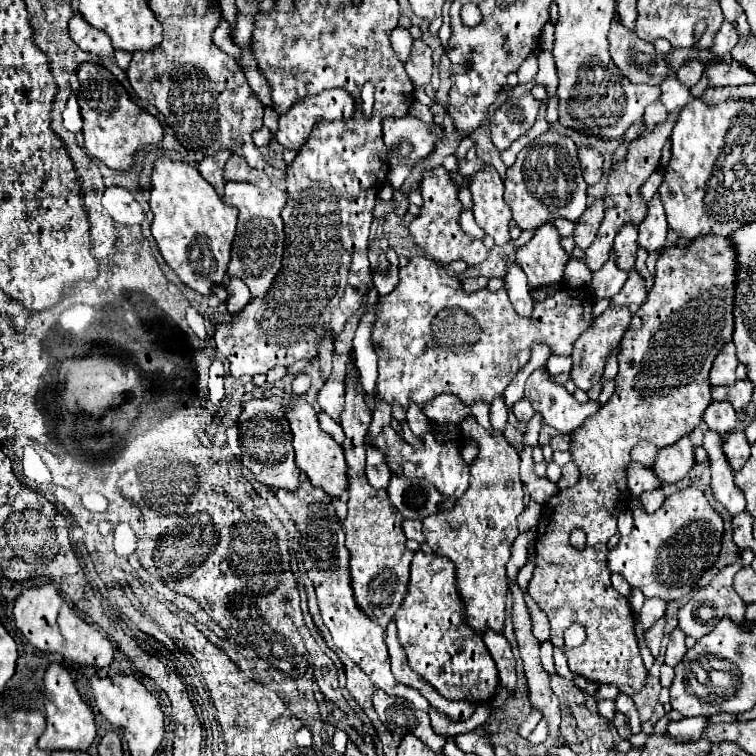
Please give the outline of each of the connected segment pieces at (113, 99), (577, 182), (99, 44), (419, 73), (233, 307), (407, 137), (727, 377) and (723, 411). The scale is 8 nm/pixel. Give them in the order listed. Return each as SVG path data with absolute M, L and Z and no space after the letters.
M85 63L77 69L81 89L77 93L79 107L83 115L83 137L85 149L107 167L117 171L129 171L133 167L135 153L153 145L159 145L163 139L161 123L135 105L121 83L99 63Z
M553 129L537 137L529 147L525 147L517 161L507 169L505 177L505 203L513 211L513 219L521 229L535 231L545 223L553 223L563 217L577 221L587 209L587 185L581 177L581 167L577 159L577 147L571 137L559 135Z
M79 13L69 21L69 35L85 53L97 57L113 57L113 45L109 37L99 29L93 29L89 23L85 23Z
M417 39L413 43L413 51L409 55L409 61L405 63L405 69L417 87L431 83L431 49L425 41Z
M231 277L231 283L229 283L227 291L229 291L227 309L229 309L231 315L239 313L251 301L251 291L247 289L247 285L239 277Z
M405 115L401 119L385 117L383 141L387 147L389 165L395 165L409 157L411 161L427 157L443 135L445 131L439 125L427 125L413 115Z
M727 343L717 359L713 361L711 373L709 373L709 383L715 385L733 385L735 383L735 367L737 367L737 357L735 357L735 345Z
M711 401L711 405L707 407L703 421L707 423L707 427L715 433L727 435L735 429L737 423L737 413L733 409L733 405L729 405L729 401Z

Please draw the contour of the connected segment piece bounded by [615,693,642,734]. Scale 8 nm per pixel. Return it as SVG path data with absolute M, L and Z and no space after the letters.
M620 693L615 700L616 710L623 713L629 719L632 734L642 731L639 712L630 696Z

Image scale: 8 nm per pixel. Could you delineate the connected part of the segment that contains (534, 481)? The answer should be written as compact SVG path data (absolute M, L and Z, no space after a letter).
M525 447L521 453L521 483L525 485L527 493L531 495L533 501L537 503L547 503L549 497L553 497L559 489L551 481L539 477L533 473L533 457L531 457L531 447Z

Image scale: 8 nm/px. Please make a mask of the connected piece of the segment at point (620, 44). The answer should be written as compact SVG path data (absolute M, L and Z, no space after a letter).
M617 13L609 29L609 55L621 73L633 83L659 85L665 79L669 61L659 55L651 43L645 43L617 21Z

